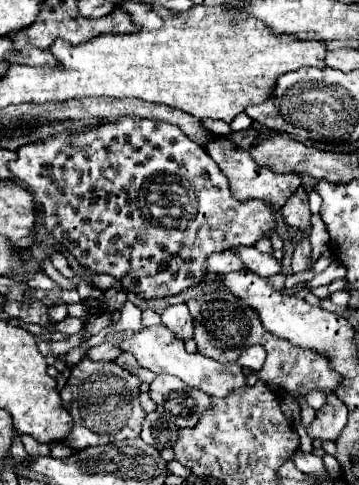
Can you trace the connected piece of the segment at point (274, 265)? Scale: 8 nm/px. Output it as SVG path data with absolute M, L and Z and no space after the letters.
M234 246L232 248L238 258L242 260L244 268L248 268L250 272L262 276L262 278L268 278L268 276L274 276L274 274L280 274L280 262L272 258L272 254L262 254L258 252L254 246Z

